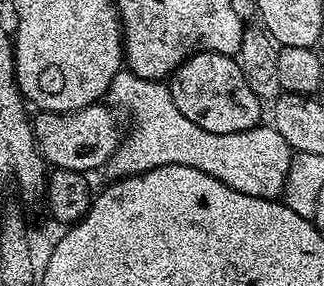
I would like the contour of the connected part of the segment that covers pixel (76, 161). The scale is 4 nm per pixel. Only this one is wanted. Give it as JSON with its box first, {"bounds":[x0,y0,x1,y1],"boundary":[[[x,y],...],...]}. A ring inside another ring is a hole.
{"bounds":[32,101,122,173],"boundary":[[[97,101],[77,111],[40,111],[38,117],[32,119],[36,148],[49,168],[89,173],[111,160],[112,154],[120,147],[122,127],[120,131],[117,112],[104,105]]]}

